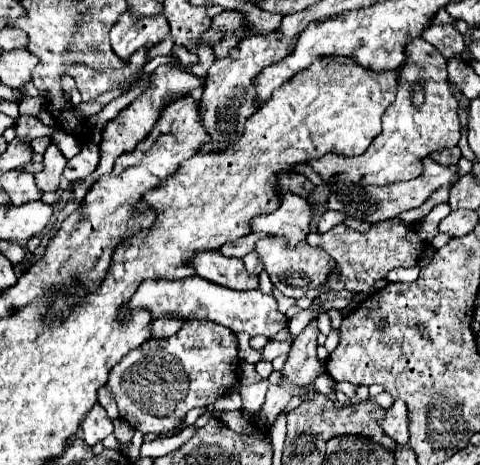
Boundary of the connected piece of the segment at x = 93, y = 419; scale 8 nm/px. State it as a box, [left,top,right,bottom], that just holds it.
[82,405,114,445]

